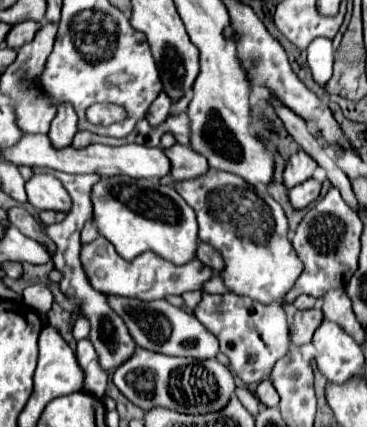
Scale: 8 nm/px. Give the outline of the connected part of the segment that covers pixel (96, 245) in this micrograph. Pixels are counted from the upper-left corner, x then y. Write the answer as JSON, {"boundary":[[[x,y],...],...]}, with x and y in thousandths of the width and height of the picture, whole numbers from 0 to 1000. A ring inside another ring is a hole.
{"boundary":[[[272,553],[256,567],[223,576],[218,609],[223,609],[223,623],[240,642],[256,679],[272,679],[278,689],[322,689],[322,693],[376,698],[392,707],[436,703],[436,698],[452,698],[463,689],[490,693],[501,684],[529,684],[529,679],[556,684],[556,665],[567,656],[578,656],[578,646],[583,646],[583,632],[534,604],[507,614],[507,618],[480,623],[480,618],[436,604],[420,590],[392,590],[376,604],[349,614],[349,609],[322,600],[311,576],[289,557],[272,557]]]}

